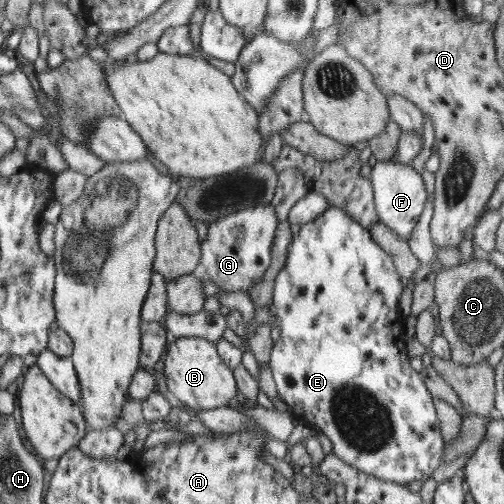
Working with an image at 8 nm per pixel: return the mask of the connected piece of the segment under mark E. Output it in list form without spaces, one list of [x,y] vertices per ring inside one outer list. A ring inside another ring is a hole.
[[[328,206],[328,210],[324,210],[324,214],[301,225],[299,233],[293,236],[288,248],[286,264],[279,276],[276,277],[272,309],[275,320],[278,320],[278,326],[280,326],[280,337],[272,345],[269,366],[279,391],[279,398],[287,404],[289,411],[301,422],[328,436],[334,449],[333,454],[337,458],[354,469],[358,469],[360,473],[407,487],[410,482],[431,479],[434,471],[443,464],[445,442],[441,433],[440,421],[436,416],[433,396],[426,388],[426,383],[419,372],[410,367],[410,359],[401,360],[401,358],[406,358],[406,350],[398,348],[398,344],[395,343],[398,335],[404,332],[404,319],[399,313],[399,300],[403,290],[400,274],[396,272],[392,258],[374,241],[370,230],[356,222],[344,210],[336,206]]]

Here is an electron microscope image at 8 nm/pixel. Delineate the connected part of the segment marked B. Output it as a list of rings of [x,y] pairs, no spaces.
[[[171,338],[163,373],[168,390],[191,411],[226,407],[236,396],[236,382],[232,376],[232,369],[219,354],[216,354],[216,346],[204,338]]]

